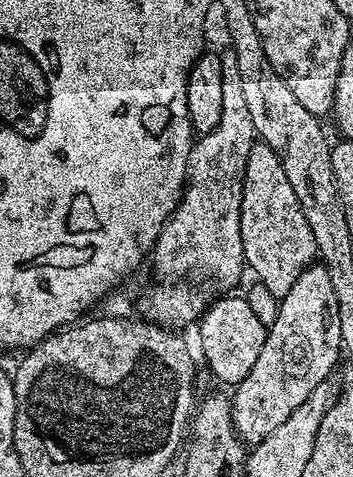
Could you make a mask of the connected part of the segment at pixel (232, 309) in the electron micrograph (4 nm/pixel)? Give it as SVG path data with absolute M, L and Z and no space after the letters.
M231 295L228 299L219 299L208 306L198 320L199 343L203 346L203 355L215 375L228 375L232 381L238 381L249 373L265 345L267 327L249 309L246 298Z

